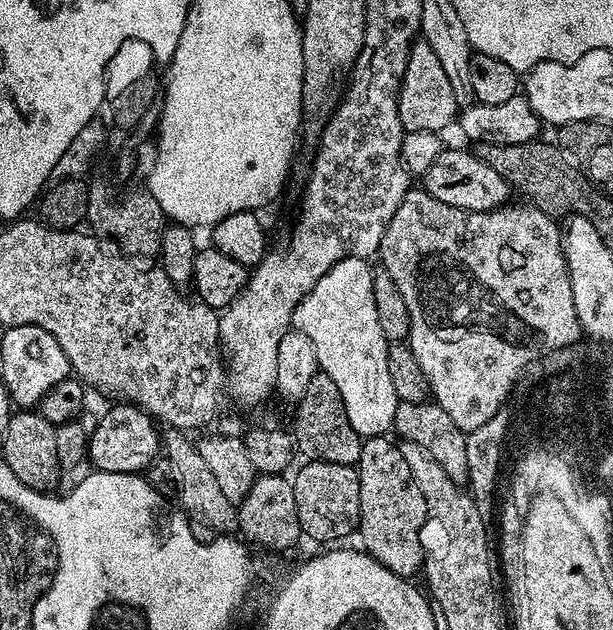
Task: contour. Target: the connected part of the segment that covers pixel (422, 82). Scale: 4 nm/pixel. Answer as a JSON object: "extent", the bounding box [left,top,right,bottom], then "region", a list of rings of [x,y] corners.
{"extent":[398,39,460,133],"region":[[[415,39],[408,54],[408,66],[404,70],[402,85],[398,91],[398,113],[400,122],[406,132],[428,130],[429,132],[445,133],[450,123],[455,123],[459,115],[460,105],[456,102],[456,94],[452,94],[452,86],[444,74],[444,66],[440,66],[440,58],[428,46],[424,39]]]}

